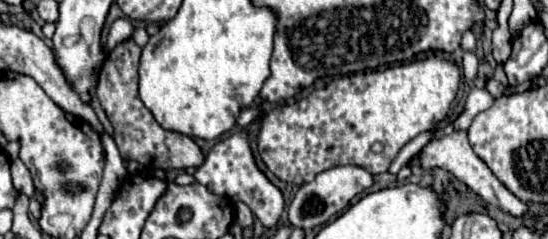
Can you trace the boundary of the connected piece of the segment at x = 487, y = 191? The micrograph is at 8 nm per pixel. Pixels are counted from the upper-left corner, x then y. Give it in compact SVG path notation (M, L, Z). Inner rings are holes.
M455 130L453 134L449 136L443 136L443 138L437 138L437 140L431 140L427 146L421 148L419 154L413 156L411 164L409 166L417 166L417 168L423 168L423 170L433 170L433 168L443 168L447 172L451 172L457 180L461 180L463 184L467 184L473 192L477 192L483 200L487 200L489 204L495 204L499 206L501 210L513 214L513 216L523 216L527 212L527 204L523 204L517 196L513 196L495 176L493 172L487 168L487 164L473 152L471 144L469 144L469 138L467 138L467 130Z

